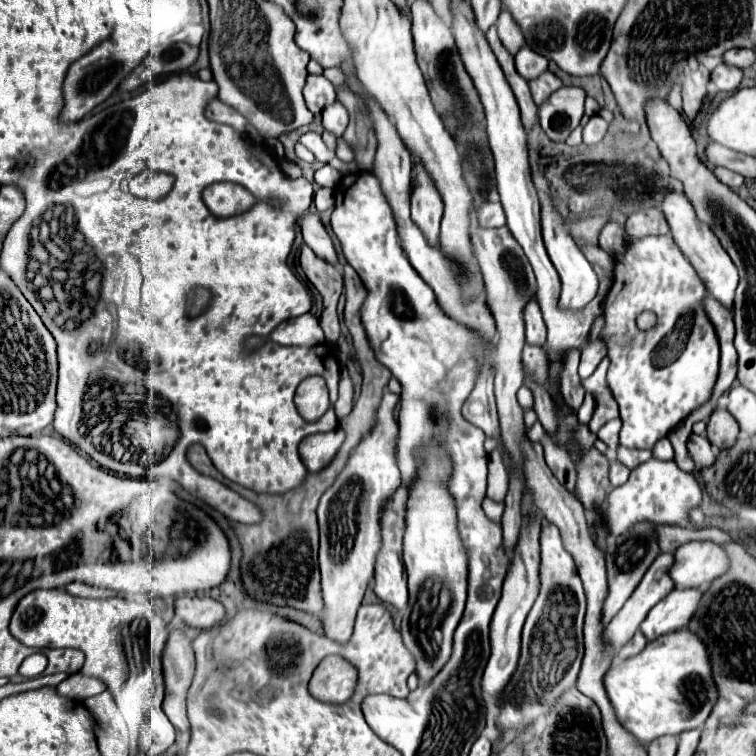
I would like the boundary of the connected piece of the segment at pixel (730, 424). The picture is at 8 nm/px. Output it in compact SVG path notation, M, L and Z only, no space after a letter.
M714 410L712 418L708 422L706 438L714 444L716 450L728 450L738 438L738 424L732 420L732 414L728 410Z

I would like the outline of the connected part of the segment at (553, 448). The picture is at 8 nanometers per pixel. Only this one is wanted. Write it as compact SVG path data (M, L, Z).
M552 438L544 440L544 456L546 456L546 464L552 470L552 474L556 476L556 480L568 488L568 492L574 494L576 490L576 468L574 462L570 460L568 452L562 450Z

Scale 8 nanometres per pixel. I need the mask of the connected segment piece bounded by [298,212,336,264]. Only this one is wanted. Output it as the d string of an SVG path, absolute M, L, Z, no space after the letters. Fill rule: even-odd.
M306 212L304 216L298 216L298 224L300 224L300 230L302 230L304 242L308 244L320 258L336 264L336 252L334 252L332 240L330 240L326 228L322 226L318 214Z

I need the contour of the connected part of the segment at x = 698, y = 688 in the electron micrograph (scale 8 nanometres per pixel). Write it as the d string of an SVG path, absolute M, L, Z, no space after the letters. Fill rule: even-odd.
M688 628L664 634L648 642L640 654L612 666L604 678L604 686L618 720L642 744L648 744L664 734L680 734L702 726L718 700L716 684L712 680L712 666L708 664L708 648L704 648L704 642L694 632L688 632Z

